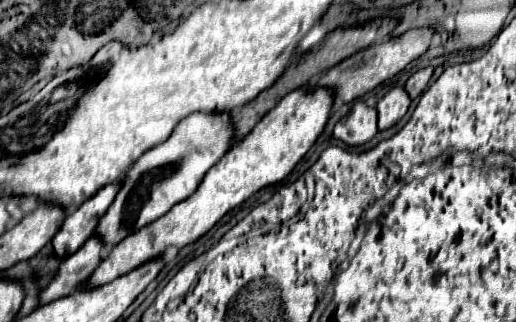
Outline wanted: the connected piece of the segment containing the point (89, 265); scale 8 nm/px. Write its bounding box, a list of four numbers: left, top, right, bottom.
[40,235,102,303]

